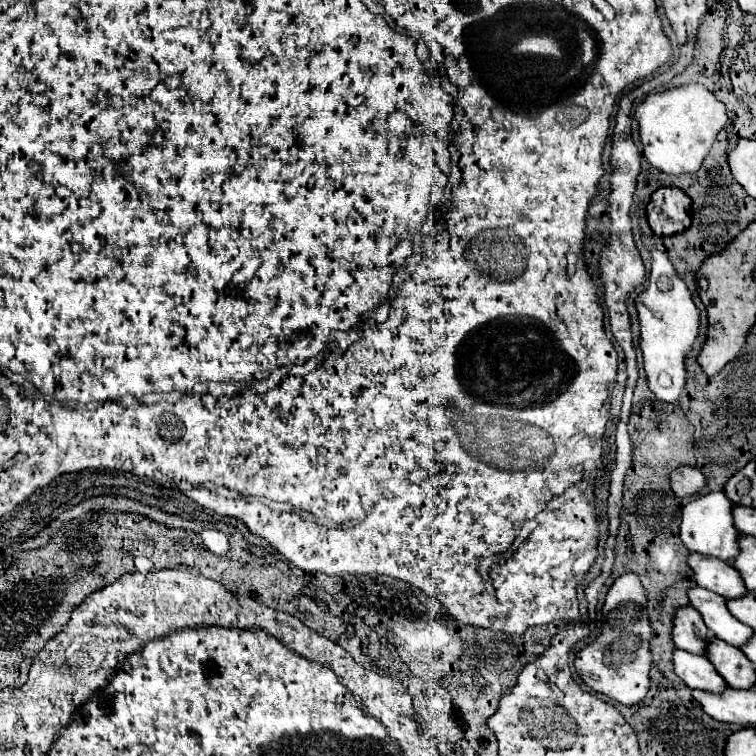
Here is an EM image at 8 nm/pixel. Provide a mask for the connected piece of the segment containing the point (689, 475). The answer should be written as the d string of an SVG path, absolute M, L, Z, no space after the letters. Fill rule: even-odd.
M677 467L675 471L671 471L669 477L673 493L683 499L691 499L705 487L705 477L695 467Z

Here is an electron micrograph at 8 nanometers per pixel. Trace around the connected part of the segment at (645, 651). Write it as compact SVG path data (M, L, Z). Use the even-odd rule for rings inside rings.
M625 573L613 581L605 595L603 605L603 631L595 641L585 645L575 655L575 669L581 681L623 705L635 705L643 701L649 691L649 669L651 669L651 625L647 617L647 597L635 573Z

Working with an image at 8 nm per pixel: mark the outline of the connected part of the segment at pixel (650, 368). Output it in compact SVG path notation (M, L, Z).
M651 251L651 271L645 289L635 299L635 309L639 317L639 349L643 355L643 369L647 375L649 389L657 399L667 403L677 403L679 393L685 387L685 367L683 357L691 349L699 333L699 309L695 307L687 285L677 277L677 271L663 251Z

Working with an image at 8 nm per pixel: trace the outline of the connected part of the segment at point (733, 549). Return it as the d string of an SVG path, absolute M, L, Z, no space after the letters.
M723 491L707 493L707 495L701 495L701 497L689 501L683 507L681 525L679 525L679 537L681 537L683 545L693 553L711 555L711 557L723 559L727 563L733 561L737 557L737 553L739 553L739 547L735 543L739 531L737 531L737 527L733 523L731 509L733 509L733 503L725 497Z

